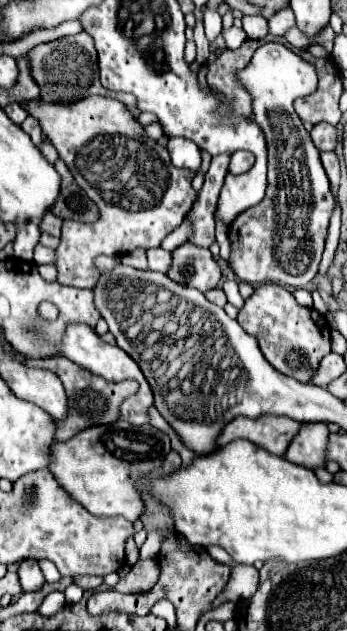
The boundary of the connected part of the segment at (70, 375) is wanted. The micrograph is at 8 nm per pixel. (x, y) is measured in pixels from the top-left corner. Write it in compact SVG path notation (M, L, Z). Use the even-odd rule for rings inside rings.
M48 357L48 359L26 359L28 365L34 365L34 367L48 367L50 371L54 371L66 393L68 393L68 401L70 401L70 413L68 417L58 425L58 433L60 433L60 439L66 441L68 437L76 435L78 431L82 431L84 427L92 427L92 425L108 425L108 423L114 423L118 419L118 407L120 403L132 395L138 387L136 387L136 381L122 381L122 383L108 383L106 379L82 369L80 365L72 363L70 359L66 357Z

